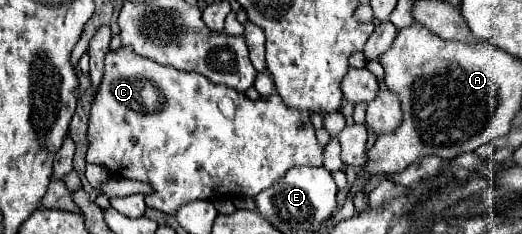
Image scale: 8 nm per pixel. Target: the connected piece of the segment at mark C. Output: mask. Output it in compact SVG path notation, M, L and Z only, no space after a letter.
M119 47L105 57L103 83L95 93L87 137L87 163L103 163L113 175L149 183L155 193L147 195L147 207L169 215L181 205L197 199L255 197L279 181L291 167L323 165L323 149L315 139L307 113L285 109L277 95L251 101L247 95L223 85L213 85L197 73L171 69L169 65L159 65L151 59L139 57L131 47Z

